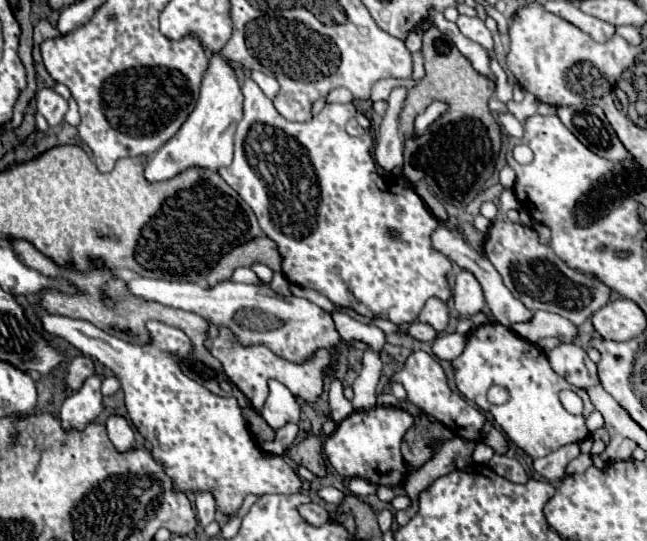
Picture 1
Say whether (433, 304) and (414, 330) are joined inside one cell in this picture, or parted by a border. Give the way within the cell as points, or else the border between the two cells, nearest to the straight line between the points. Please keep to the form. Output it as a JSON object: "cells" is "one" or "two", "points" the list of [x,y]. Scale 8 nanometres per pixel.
{"cells":"two","points":[[418,321],[422,322],[423,324],[428,324],[429,326],[432,326],[439,334]]}

